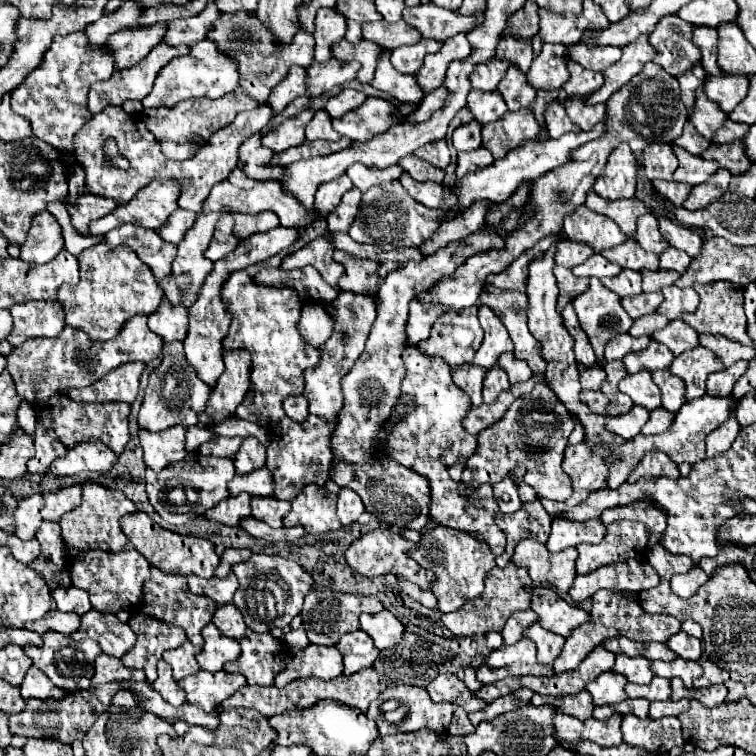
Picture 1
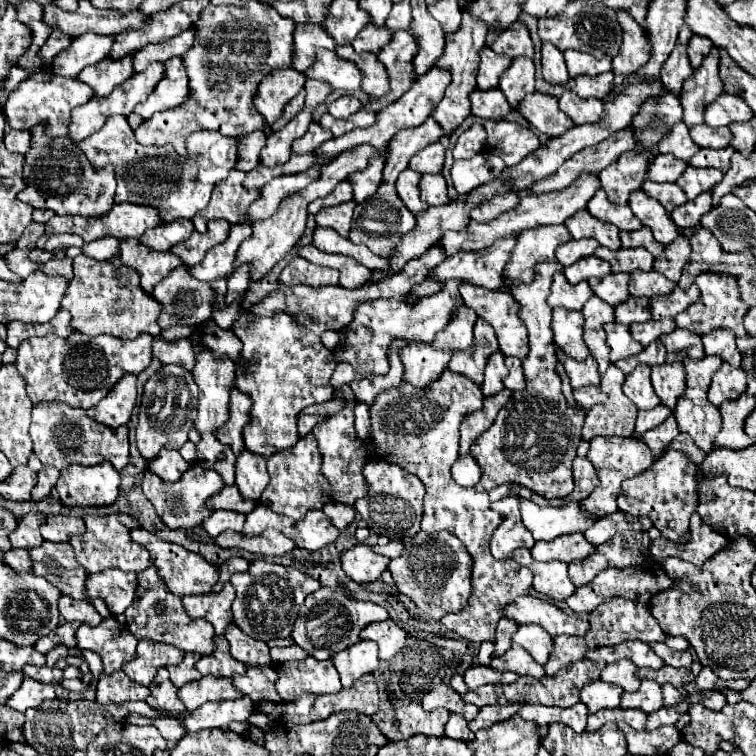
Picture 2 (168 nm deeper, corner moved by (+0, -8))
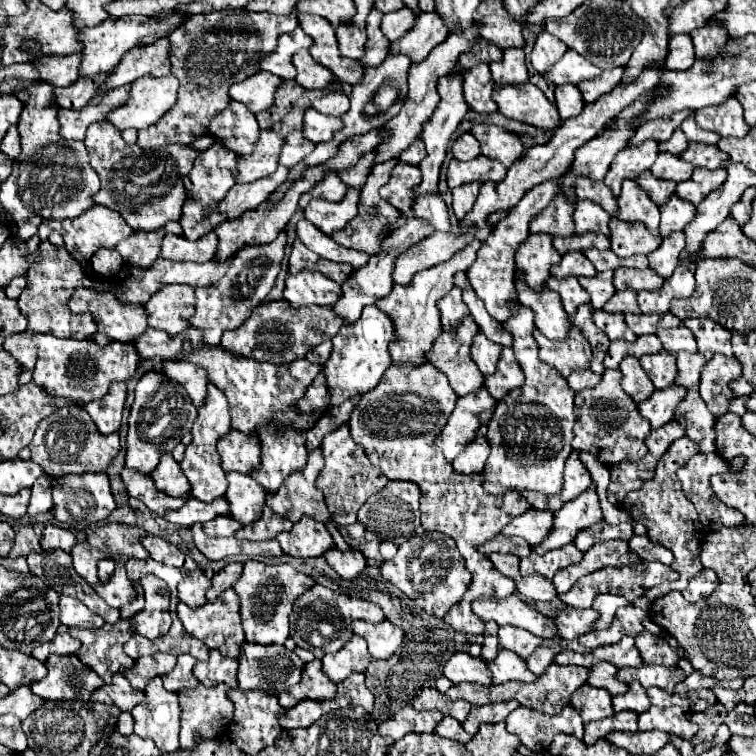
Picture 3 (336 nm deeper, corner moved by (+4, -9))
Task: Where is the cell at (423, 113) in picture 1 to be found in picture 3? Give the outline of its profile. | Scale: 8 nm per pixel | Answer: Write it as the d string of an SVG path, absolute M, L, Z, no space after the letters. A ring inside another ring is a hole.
M393 159L393 161L387 161L387 163L379 163L379 165L375 165L375 167L371 169L369 179L367 179L365 187L361 189L361 199L359 199L359 213L357 213L357 217L353 217L341 231L333 233L333 235L331 235L333 241L337 241L339 245L345 245L345 247L349 247L349 249L365 251L365 253L369 253L369 255L375 255L377 251L381 251L381 235L379 235L381 227L387 225L387 223L391 223L391 221L395 221L395 219L399 217L399 211L397 211L393 205L389 205L387 201L383 201L381 195L379 195L379 189L389 181L389 175L391 175L391 169L393 169L395 163L397 163L397 161Z

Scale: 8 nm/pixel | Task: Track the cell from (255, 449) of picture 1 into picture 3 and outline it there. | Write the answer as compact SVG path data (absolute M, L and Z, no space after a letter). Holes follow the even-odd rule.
M229 473L229 487L225 499L229 501L229 515L243 525L261 519L265 507L265 491L249 475Z

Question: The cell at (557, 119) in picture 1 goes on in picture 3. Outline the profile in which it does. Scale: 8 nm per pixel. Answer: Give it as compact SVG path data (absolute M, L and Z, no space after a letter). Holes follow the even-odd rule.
M529 81L519 85L495 85L493 101L501 115L539 129L557 129L561 123L557 107L551 105L543 91Z

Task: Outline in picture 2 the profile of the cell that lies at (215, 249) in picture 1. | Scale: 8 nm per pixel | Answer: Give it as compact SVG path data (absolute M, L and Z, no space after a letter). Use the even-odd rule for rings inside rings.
M209 220L207 232L205 234L197 234L193 232L187 240L179 242L177 246L173 246L173 254L177 254L187 266L195 266L199 264L205 254L215 246L215 220Z

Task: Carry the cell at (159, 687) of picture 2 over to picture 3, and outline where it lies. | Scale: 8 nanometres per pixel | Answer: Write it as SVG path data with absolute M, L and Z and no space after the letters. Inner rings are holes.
M161 677L151 679L145 687L145 699L131 709L135 719L135 733L155 741L157 749L171 753L179 749L179 701L175 693L165 691Z

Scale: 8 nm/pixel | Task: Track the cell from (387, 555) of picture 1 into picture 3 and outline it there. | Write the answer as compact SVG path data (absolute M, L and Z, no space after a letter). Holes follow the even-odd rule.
M331 547L329 551L325 551L323 557L343 579L353 579L365 569L365 557L357 549L341 551L337 547Z

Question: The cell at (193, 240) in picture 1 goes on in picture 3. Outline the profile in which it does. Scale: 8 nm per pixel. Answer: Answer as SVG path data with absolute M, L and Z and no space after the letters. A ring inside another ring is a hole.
M165 285L145 305L147 323L167 335L179 335L195 315L195 289L185 285Z

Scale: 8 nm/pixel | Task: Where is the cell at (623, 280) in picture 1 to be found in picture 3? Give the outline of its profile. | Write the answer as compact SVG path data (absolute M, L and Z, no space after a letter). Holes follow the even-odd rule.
M603 271L603 273L597 273L595 277L579 277L577 281L591 295L593 309L601 309L615 291L615 287L613 287L613 271Z

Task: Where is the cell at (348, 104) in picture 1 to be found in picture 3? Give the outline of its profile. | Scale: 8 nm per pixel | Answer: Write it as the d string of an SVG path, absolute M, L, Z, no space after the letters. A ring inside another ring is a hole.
M331 91L325 97L315 99L313 109L317 109L319 113L325 113L325 115L341 117L349 109L349 97L343 91Z

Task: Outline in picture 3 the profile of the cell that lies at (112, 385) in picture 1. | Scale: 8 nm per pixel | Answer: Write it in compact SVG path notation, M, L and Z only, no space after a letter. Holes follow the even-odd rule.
M113 383L113 387L109 387L109 395L91 401L89 405L85 405L85 411L91 415L99 433L109 435L119 431L121 427L123 405L125 405L125 383Z

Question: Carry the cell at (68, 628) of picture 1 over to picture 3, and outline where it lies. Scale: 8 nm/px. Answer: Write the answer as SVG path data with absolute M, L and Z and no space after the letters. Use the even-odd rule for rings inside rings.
M67 631L63 633L57 633L53 641L49 641L45 647L39 647L39 657L45 659L47 655L71 655L71 653L77 653L77 649L81 647L81 643L77 643L77 639L73 639Z

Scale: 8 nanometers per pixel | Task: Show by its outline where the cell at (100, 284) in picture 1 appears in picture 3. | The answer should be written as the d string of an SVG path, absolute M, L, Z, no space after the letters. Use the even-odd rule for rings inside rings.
M79 287L71 301L69 301L71 311L75 313L83 313L83 311L91 311L95 321L97 321L97 335L93 337L93 341L97 345L107 345L111 341L121 341L121 343L129 343L133 341L137 335L141 335L147 329L147 317L145 317L145 307L143 305L123 305L117 301L117 295L113 291L91 291L85 287Z

